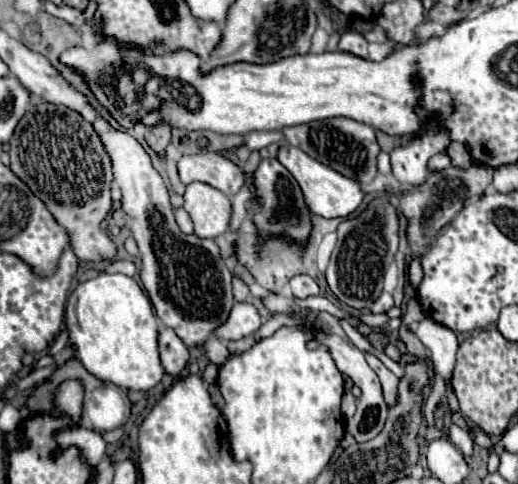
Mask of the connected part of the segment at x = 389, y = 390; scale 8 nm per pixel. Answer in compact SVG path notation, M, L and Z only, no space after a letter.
M366 353L366 361L368 365L376 371L376 375L380 377L382 389L384 389L384 399L388 405L392 405L396 401L396 387L398 387L398 377L372 353Z

